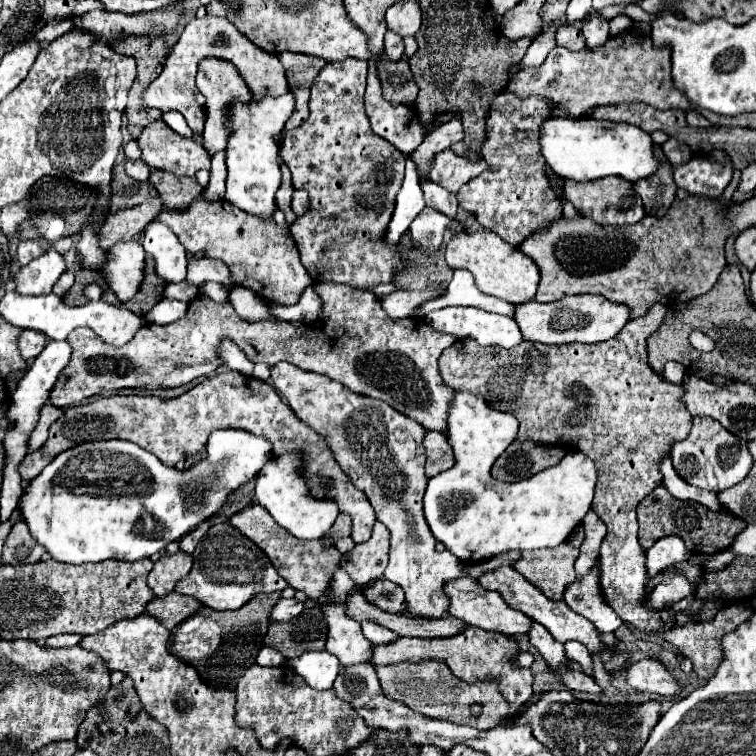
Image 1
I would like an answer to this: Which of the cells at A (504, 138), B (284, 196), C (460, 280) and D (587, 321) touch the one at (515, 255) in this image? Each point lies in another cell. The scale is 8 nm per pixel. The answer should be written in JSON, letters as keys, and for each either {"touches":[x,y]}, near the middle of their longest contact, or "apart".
{"A":{"touches":[500,237]},"B":"apart","C":{"touches":[480,290]},"D":{"touches":[524,301]}}

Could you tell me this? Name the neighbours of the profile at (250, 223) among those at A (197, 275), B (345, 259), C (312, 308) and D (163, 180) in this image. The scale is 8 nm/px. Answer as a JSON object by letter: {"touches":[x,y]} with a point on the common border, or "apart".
{"A":{"touches":[225,265]},"B":{"touches":[299,255]},"C":{"touches":[291,304]},"D":{"touches":[183,208]}}

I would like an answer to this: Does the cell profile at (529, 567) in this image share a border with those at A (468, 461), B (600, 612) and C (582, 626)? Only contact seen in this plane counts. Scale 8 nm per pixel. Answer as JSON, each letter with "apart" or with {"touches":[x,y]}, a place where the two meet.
{"A":{"touches":[544,547]},"B":{"touches":[566,587]},"C":{"touches":[535,586]}}

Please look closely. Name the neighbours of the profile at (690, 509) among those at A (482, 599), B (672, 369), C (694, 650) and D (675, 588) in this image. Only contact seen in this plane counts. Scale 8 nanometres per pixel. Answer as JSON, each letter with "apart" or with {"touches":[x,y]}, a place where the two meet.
{"A":"apart","B":"apart","C":{"touches":[637,518]},"D":"apart"}

